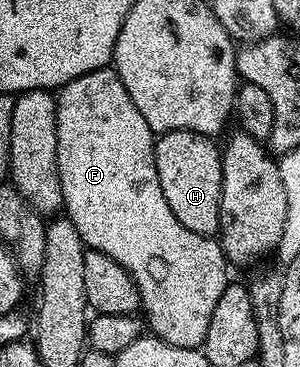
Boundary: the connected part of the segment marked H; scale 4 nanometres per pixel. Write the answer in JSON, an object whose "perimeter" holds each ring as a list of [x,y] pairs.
{"perimeter":[[[175,130],[160,133],[153,145],[155,170],[159,174],[159,186],[163,186],[163,198],[167,198],[171,214],[175,214],[175,218],[179,218],[187,230],[195,230],[197,237],[213,236],[221,226],[219,202],[223,186],[222,149],[213,144],[216,143],[210,137],[198,132]]]}

